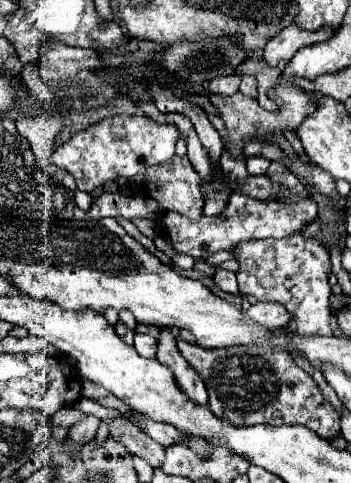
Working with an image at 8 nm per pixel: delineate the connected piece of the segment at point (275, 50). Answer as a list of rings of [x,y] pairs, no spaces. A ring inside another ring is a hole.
[[[291,24],[287,28],[281,30],[281,34],[277,34],[275,38],[271,38],[263,50],[263,60],[269,64],[269,66],[277,66],[281,60],[289,62],[295,52],[303,46],[309,46],[309,44],[315,44],[315,42],[323,42],[327,38],[331,38],[335,30],[315,30],[315,32],[309,32],[309,30],[299,30],[299,26]]]

